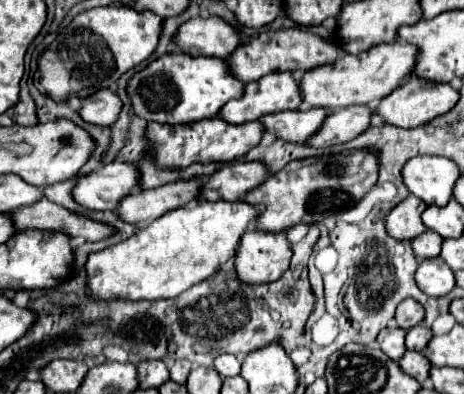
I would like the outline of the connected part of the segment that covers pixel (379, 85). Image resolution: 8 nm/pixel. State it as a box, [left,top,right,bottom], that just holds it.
[300,40,418,112]

